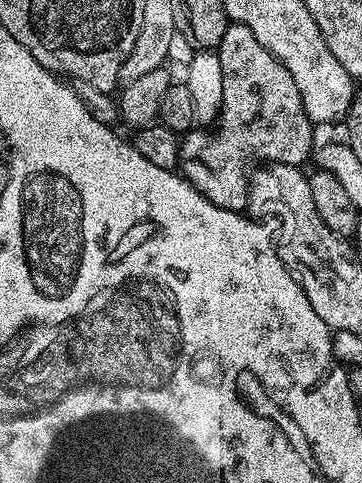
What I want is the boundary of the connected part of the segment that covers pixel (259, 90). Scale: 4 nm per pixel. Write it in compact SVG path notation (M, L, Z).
M230 22L229 28L223 33L223 41L215 50L223 69L223 105L213 129L217 131L193 129L180 140L179 171L198 193L207 197L207 201L219 205L219 209L241 213L249 206L249 176L254 166L253 159L261 159L257 161L266 164L286 163L288 167L301 167L315 147L315 124L303 109L303 97L299 97L295 77L287 73L287 69L270 51L259 45L255 33L251 33L247 25Z

